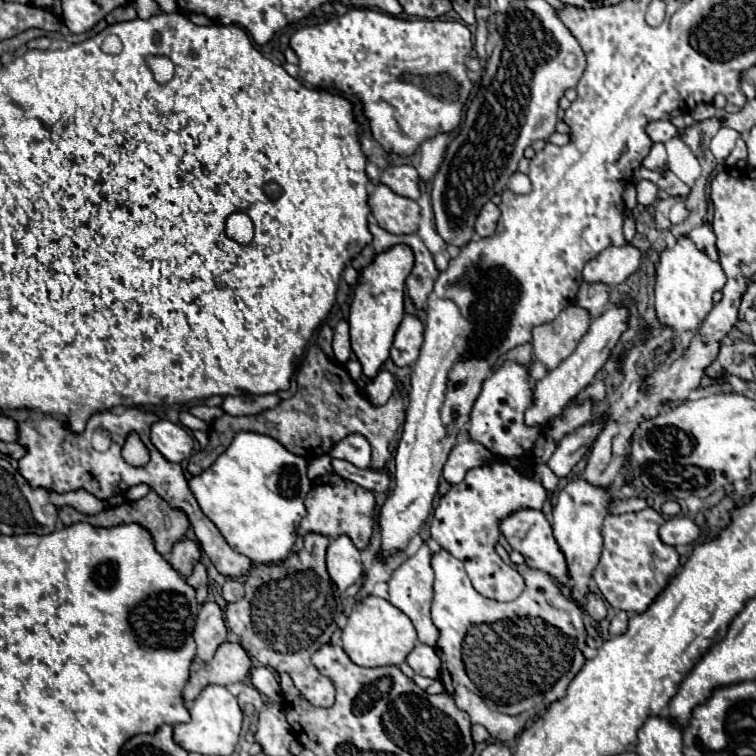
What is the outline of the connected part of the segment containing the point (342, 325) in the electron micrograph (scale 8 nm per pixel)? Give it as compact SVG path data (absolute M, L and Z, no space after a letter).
M339 321L333 333L333 353L337 357L337 361L347 363L349 355L351 355L351 339L349 339L349 325L347 321Z

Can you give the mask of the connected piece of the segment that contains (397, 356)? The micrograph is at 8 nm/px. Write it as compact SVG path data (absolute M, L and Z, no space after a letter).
M405 315L391 347L391 359L397 367L409 367L417 361L423 339L423 323L415 315Z

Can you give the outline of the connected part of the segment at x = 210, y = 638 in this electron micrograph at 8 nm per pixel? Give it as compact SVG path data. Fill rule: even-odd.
M207 601L199 607L193 637L197 643L197 657L201 661L211 661L217 647L227 639L223 611L215 601Z

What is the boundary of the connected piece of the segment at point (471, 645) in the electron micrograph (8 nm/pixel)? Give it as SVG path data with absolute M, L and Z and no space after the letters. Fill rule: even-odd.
M501 545L499 555L525 579L525 589L515 601L497 603L479 595L473 589L463 563L441 549L431 559L435 571L431 615L433 623L441 631L435 651L443 663L439 679L445 685L445 691L455 699L455 705L471 717L471 723L483 725L485 719L493 719L493 727L487 727L491 737L497 741L511 741L529 721L531 715L527 711L533 713L533 705L535 711L545 709L551 703L541 703L541 699L557 701L565 695L567 685L585 663L583 649L587 633L583 625L583 611L575 601L561 593L549 575L527 565L511 563ZM471 681L481 691L481 697L471 689ZM505 699L525 699L523 715L503 715ZM529 699L533 699L533 703L529 703Z

